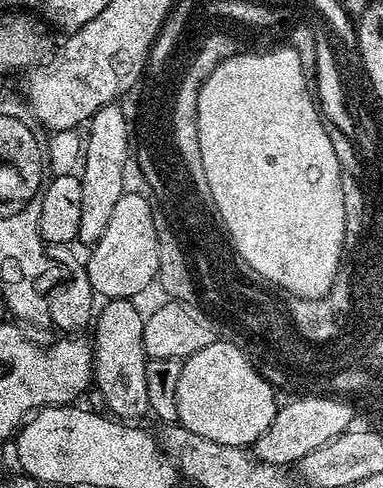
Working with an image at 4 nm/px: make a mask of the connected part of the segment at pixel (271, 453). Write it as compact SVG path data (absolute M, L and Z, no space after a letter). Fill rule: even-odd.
M305 401L298 405L289 406L283 413L276 413L271 427L259 435L259 439L253 442L251 453L256 460L266 467L292 466L301 460L303 455L323 447L329 441L333 441L339 434L350 428L348 424L349 410L341 408L341 405L332 405L326 401Z

